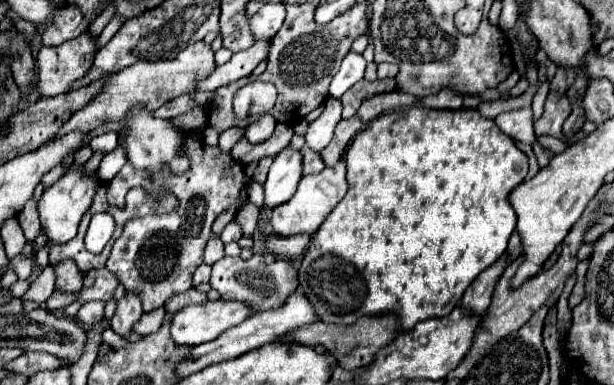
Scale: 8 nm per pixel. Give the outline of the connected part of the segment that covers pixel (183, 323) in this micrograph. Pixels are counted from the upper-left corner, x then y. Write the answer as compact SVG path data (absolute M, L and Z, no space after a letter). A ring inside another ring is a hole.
M207 301L175 313L171 337L179 345L201 345L217 339L223 331L249 319L253 309L243 301Z

